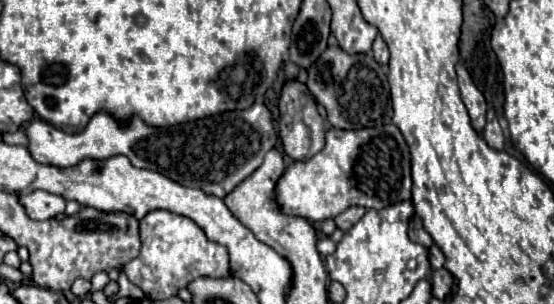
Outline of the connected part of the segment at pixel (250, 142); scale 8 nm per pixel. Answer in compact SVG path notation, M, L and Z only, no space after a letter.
M256 102L246 110L222 112L168 128L152 128L138 116L122 122L108 112L98 112L92 116L88 126L76 134L68 134L44 120L32 120L26 134L30 138L28 150L36 162L66 168L76 166L84 158L110 158L124 154L136 168L160 172L178 184L200 188L204 194L218 198L224 198L238 182L248 178L278 140L270 110L262 102Z

